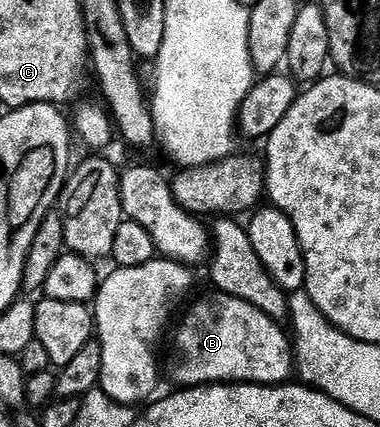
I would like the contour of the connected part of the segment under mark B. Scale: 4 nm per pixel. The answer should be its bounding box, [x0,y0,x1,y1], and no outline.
[177,294,294,384]

